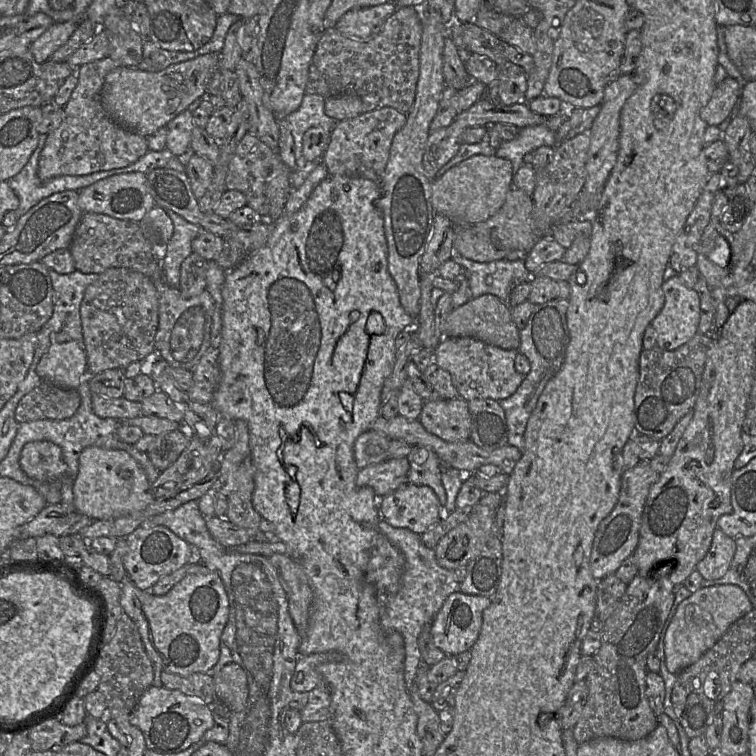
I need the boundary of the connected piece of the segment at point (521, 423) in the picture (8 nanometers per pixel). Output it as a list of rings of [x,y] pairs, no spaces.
[[[554,299],[543,304],[537,304],[534,306],[526,326],[519,331],[518,352],[529,360],[530,372],[524,377],[513,395],[498,401],[498,403],[506,417],[508,445],[515,446],[522,454],[524,451],[524,433],[528,419],[545,385],[559,371],[564,361],[566,348],[569,343],[569,330],[566,320],[567,308],[567,299]]]

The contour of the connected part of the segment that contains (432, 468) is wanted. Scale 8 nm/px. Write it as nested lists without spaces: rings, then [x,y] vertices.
[[[412,446],[407,456],[410,464],[408,482],[430,487],[442,507],[446,504],[446,494],[441,481],[442,462],[431,449]]]

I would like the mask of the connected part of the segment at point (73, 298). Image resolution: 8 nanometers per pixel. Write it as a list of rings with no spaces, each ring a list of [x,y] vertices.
[[[49,270],[51,278],[53,294],[53,314],[51,318],[37,332],[38,344],[35,349],[33,361],[28,369],[25,378],[20,382],[17,388],[17,398],[20,395],[25,396],[42,381],[36,373],[37,365],[41,357],[48,352],[53,344],[77,341],[83,344],[83,332],[80,316],[80,305],[84,297],[87,287],[95,282],[98,274],[84,274],[80,271],[74,271],[70,274],[59,274],[53,270]]]

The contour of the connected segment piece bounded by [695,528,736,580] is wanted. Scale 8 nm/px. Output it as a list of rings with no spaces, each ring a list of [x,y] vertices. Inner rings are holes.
[[[721,529],[713,532],[711,546],[705,557],[696,565],[705,580],[718,580],[728,571],[736,551],[735,538],[727,536]]]

